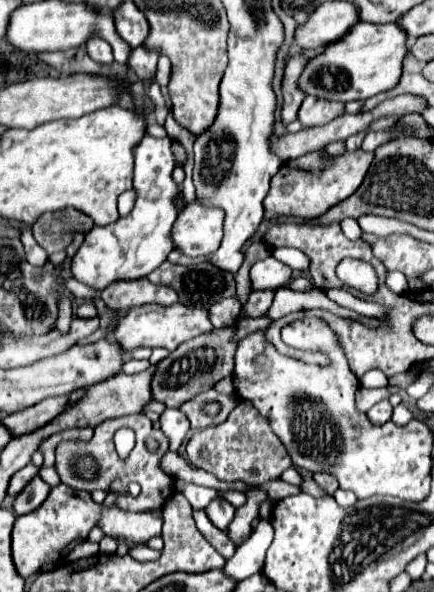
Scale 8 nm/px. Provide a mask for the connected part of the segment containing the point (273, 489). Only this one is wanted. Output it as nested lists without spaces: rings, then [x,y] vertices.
[[[276,479],[276,481],[268,481],[268,483],[264,483],[264,489],[268,491],[270,499],[274,499],[274,501],[280,501],[280,499],[284,499],[284,497],[290,497],[290,495],[296,495],[296,493],[302,491],[298,485],[284,483],[282,479]]]

